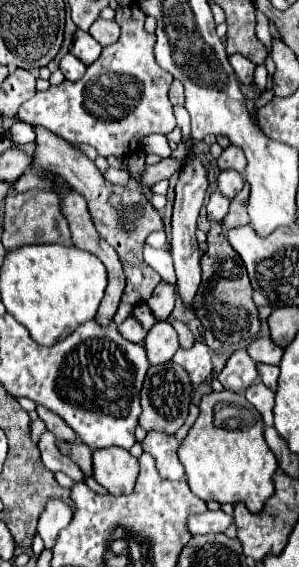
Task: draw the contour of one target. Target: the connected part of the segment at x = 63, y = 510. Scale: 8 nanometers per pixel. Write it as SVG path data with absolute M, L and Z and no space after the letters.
M48 500L38 520L38 534L44 540L44 548L52 548L58 532L72 522L72 510L64 500Z

